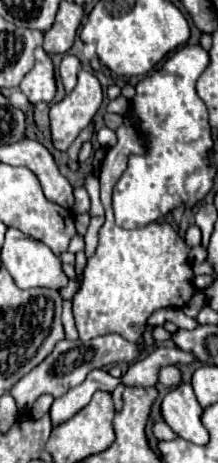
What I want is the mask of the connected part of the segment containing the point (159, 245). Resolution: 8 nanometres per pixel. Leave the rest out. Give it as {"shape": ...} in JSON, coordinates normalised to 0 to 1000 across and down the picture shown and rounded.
{"shape":[[[560,270],[532,279],[541,292],[541,309],[523,317],[505,317],[486,326],[486,343],[468,352],[468,369],[459,369],[459,430],[486,456],[486,477],[459,490],[450,503],[450,533],[440,546],[422,555],[404,555],[394,581],[385,581],[385,607],[367,629],[339,637],[330,646],[330,676],[339,676],[339,693],[349,693],[349,711],[367,719],[367,732],[422,732],[477,719],[560,719],[560,728],[596,741],[642,737],[670,693],[679,685],[743,667],[743,663],[844,663],[872,641],[899,633],[899,620],[881,616],[881,581],[862,568],[862,529],[844,525],[844,516],[789,495],[789,486],[771,482],[688,482],[651,495],[560,495],[523,482],[523,460],[514,460],[514,408],[541,395],[550,378],[578,365],[578,348],[587,335],[606,330],[661,330],[661,317],[633,309],[633,287],[596,274],[596,270]]]}

